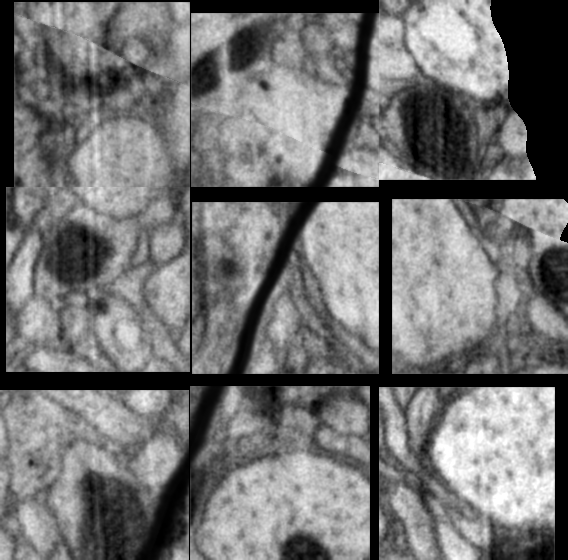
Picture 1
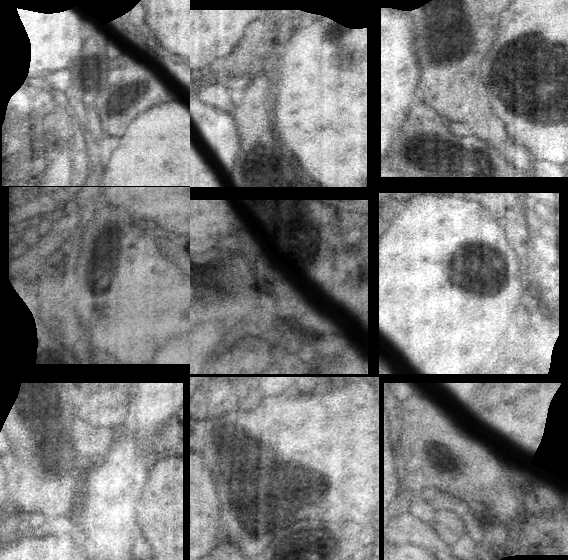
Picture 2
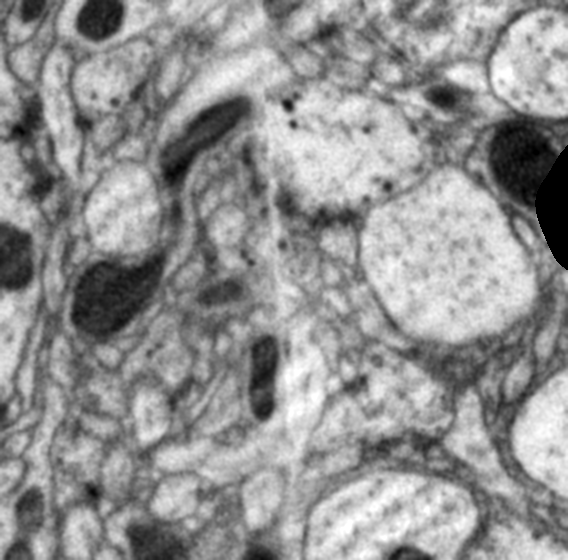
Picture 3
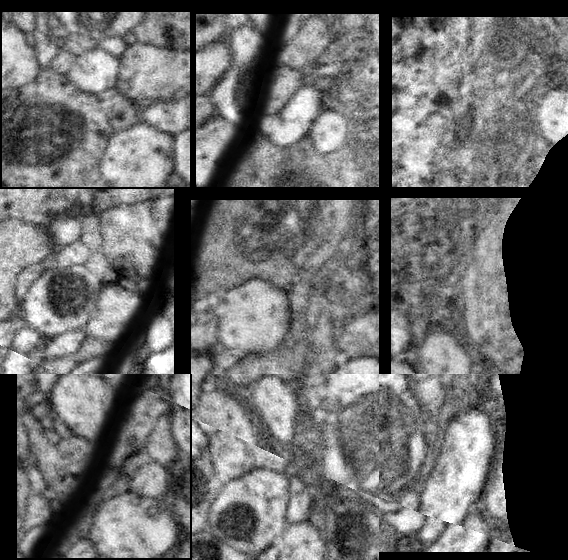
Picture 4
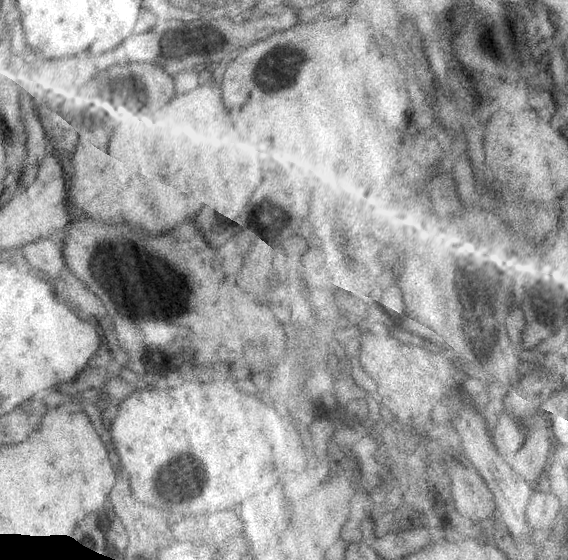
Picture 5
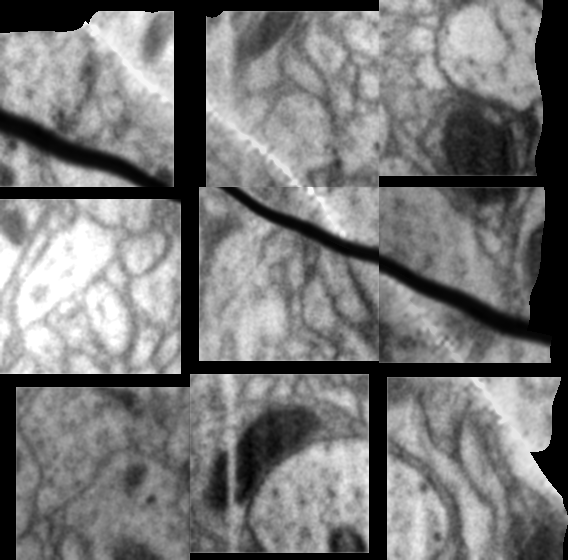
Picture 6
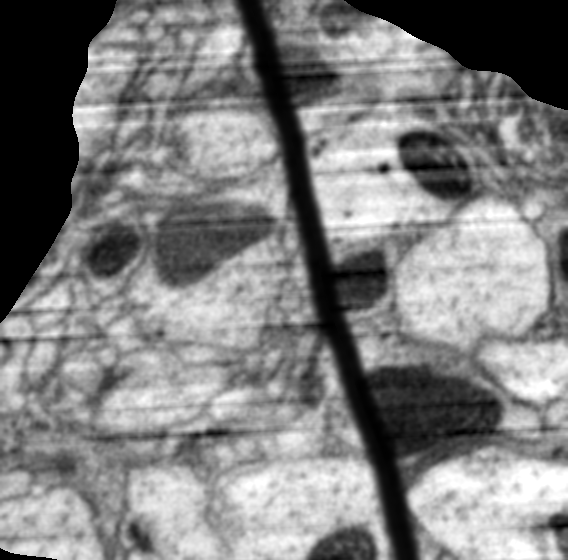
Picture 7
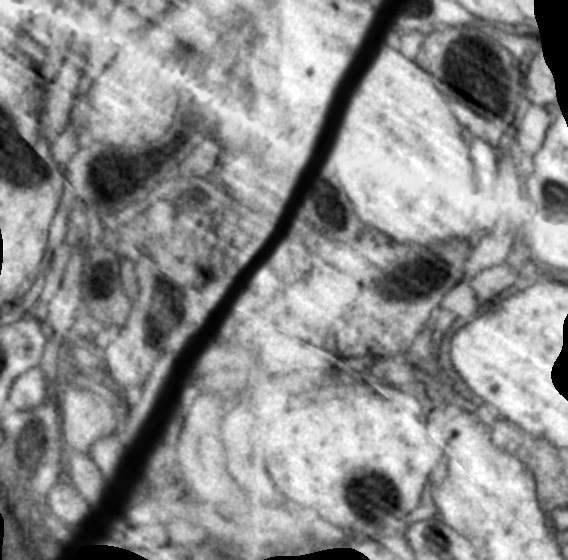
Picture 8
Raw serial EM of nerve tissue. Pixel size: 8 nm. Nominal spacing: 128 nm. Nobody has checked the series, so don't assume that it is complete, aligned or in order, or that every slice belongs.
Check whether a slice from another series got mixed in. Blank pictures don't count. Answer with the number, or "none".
4

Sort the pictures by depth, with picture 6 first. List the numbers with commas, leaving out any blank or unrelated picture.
6, 1, 3, 8, 5, 7, 2

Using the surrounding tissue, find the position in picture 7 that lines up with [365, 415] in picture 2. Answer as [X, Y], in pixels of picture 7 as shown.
[222, 329]

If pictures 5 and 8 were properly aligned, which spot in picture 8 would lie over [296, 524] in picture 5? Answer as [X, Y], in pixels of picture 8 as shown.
[233, 511]

